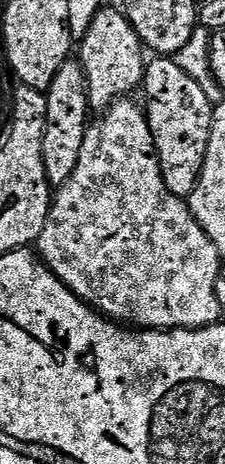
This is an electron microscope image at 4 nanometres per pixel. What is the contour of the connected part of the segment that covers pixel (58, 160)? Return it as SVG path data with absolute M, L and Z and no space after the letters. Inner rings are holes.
M72 58L61 66L57 78L46 89L47 97L47 134L43 140L43 157L47 177L52 185L62 186L69 182L71 175L77 170L77 162L81 158L81 150L89 139L87 132L87 115L93 109L93 101L89 95L89 77L80 61Z

